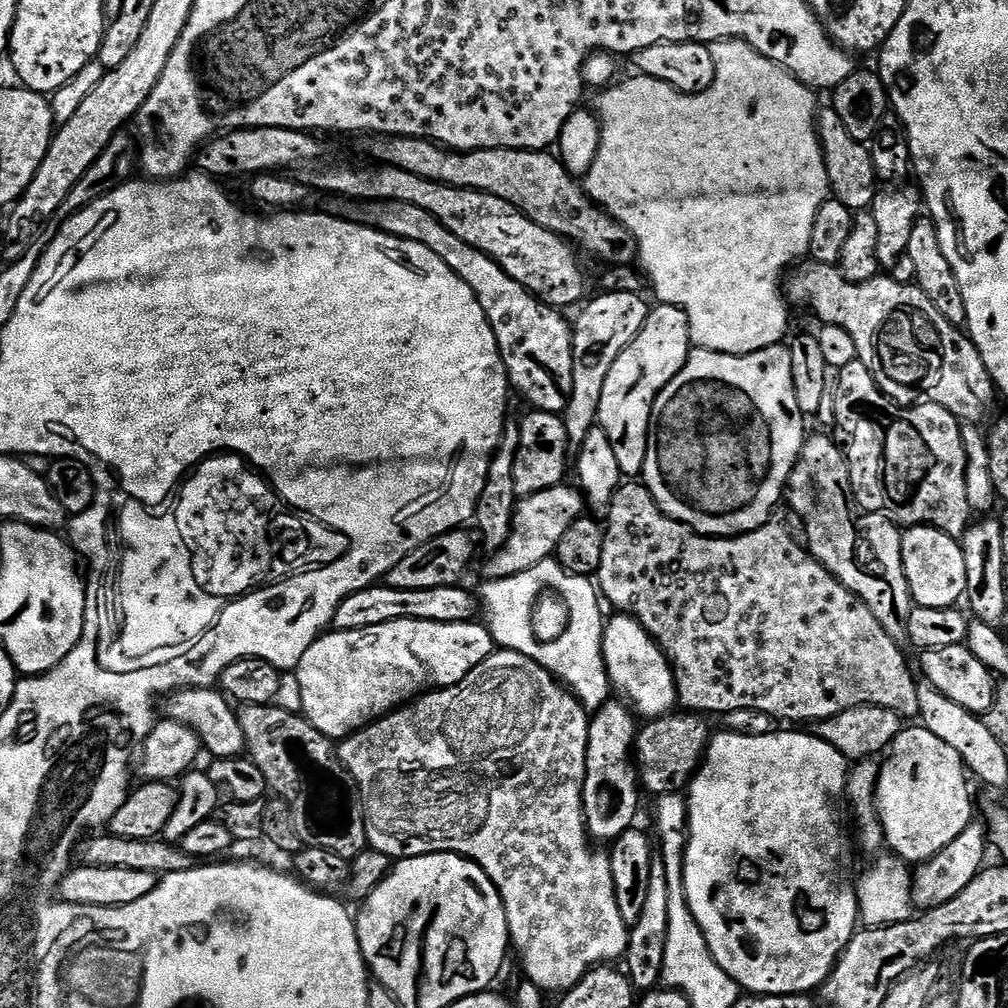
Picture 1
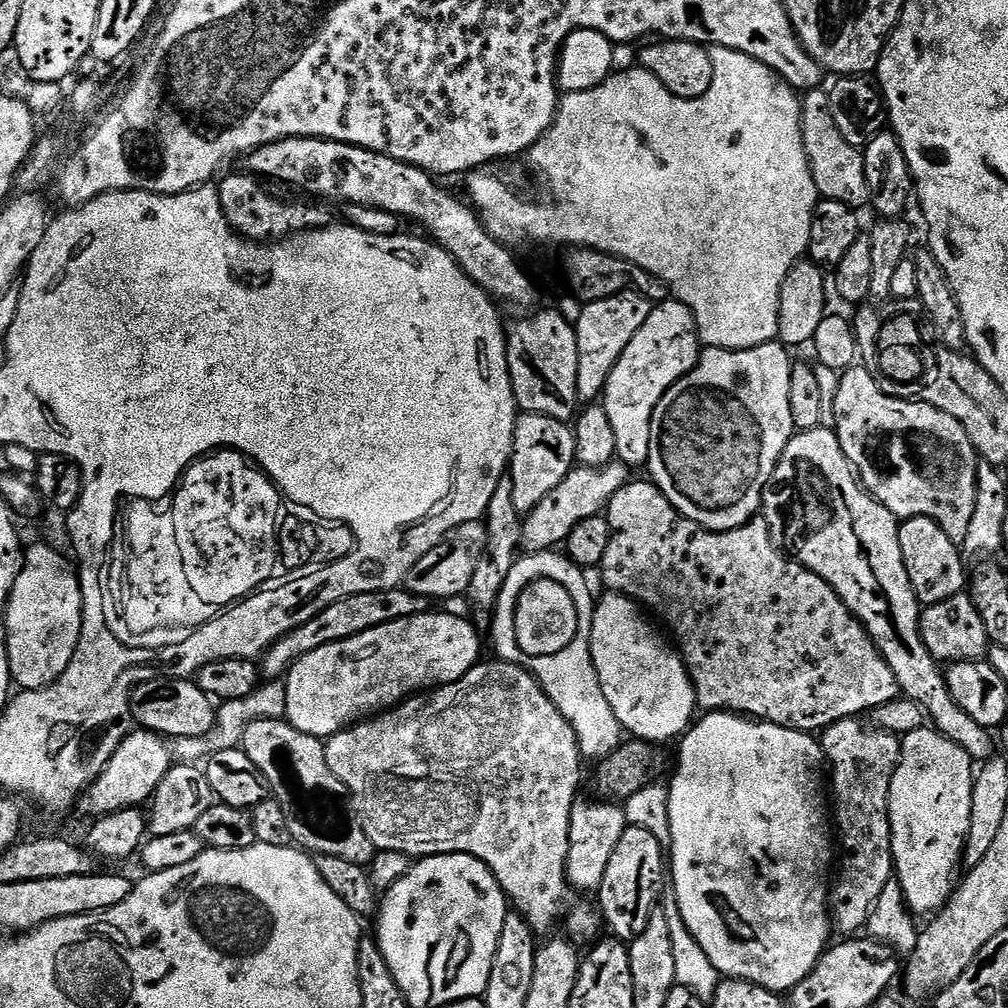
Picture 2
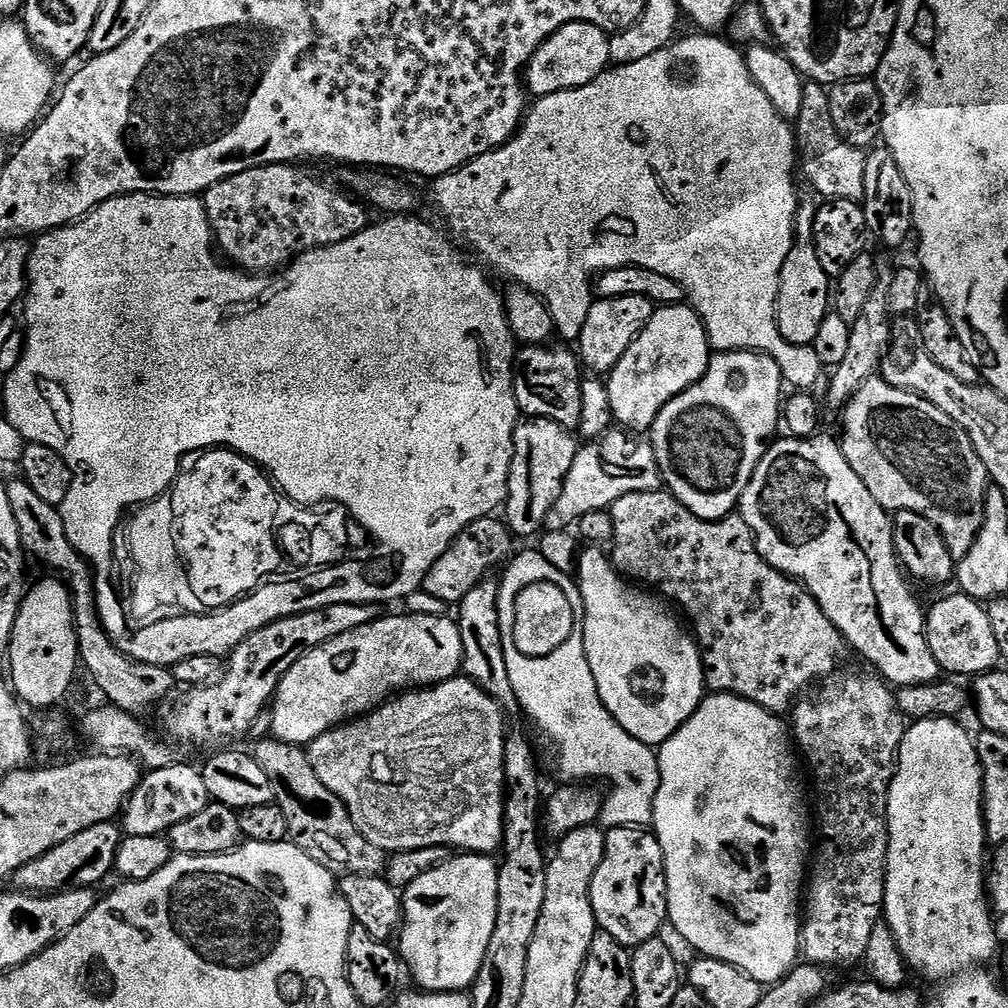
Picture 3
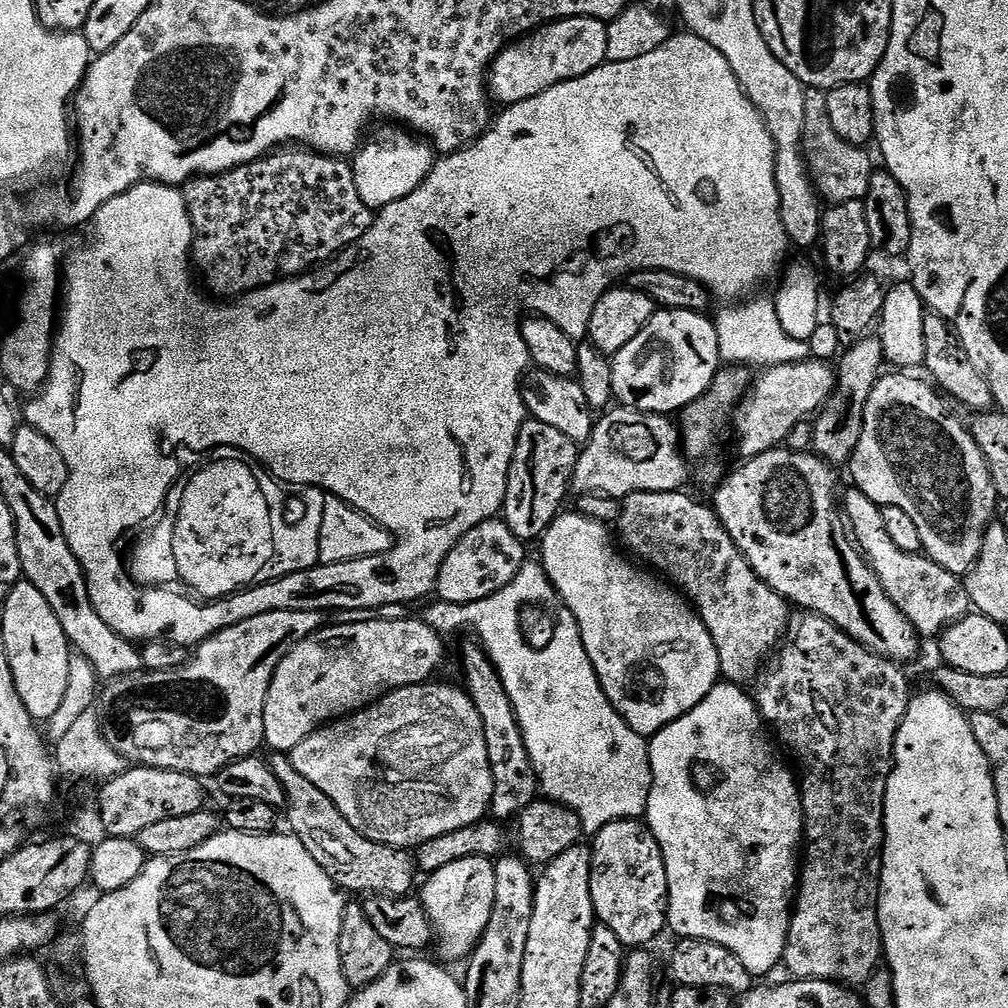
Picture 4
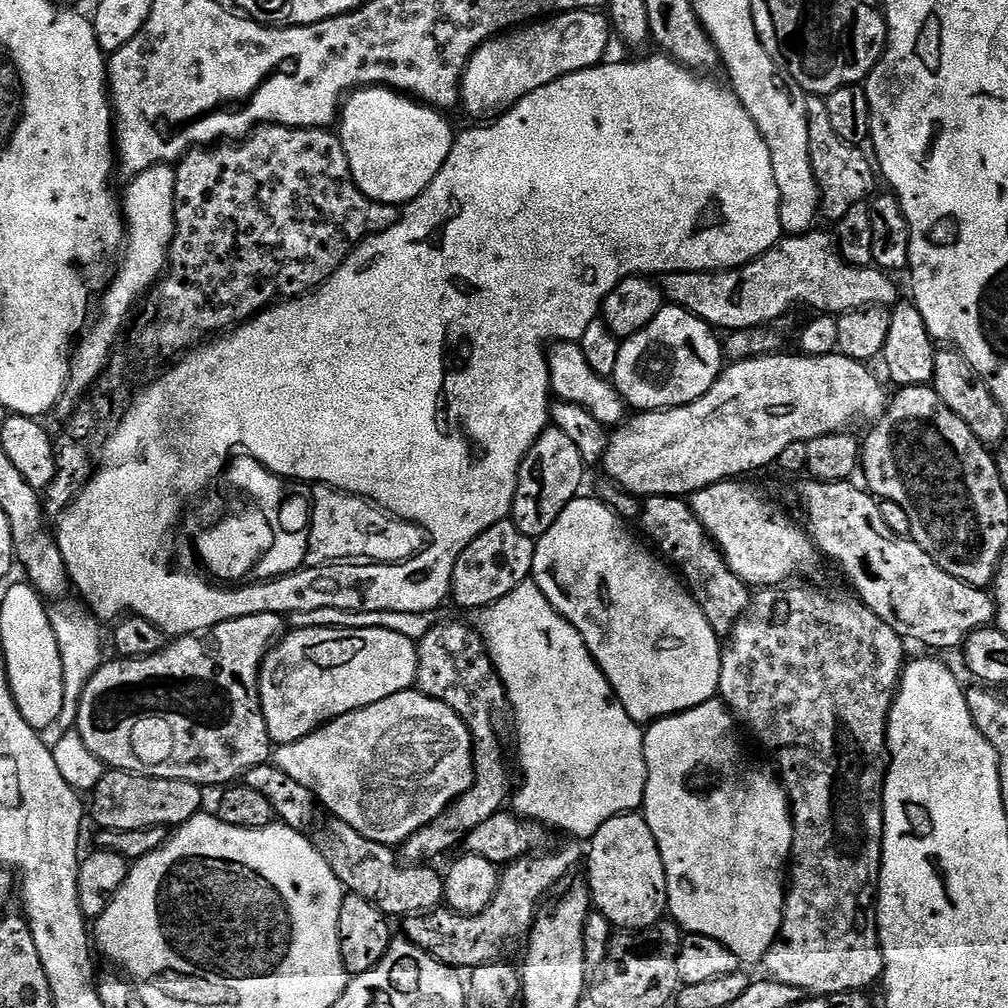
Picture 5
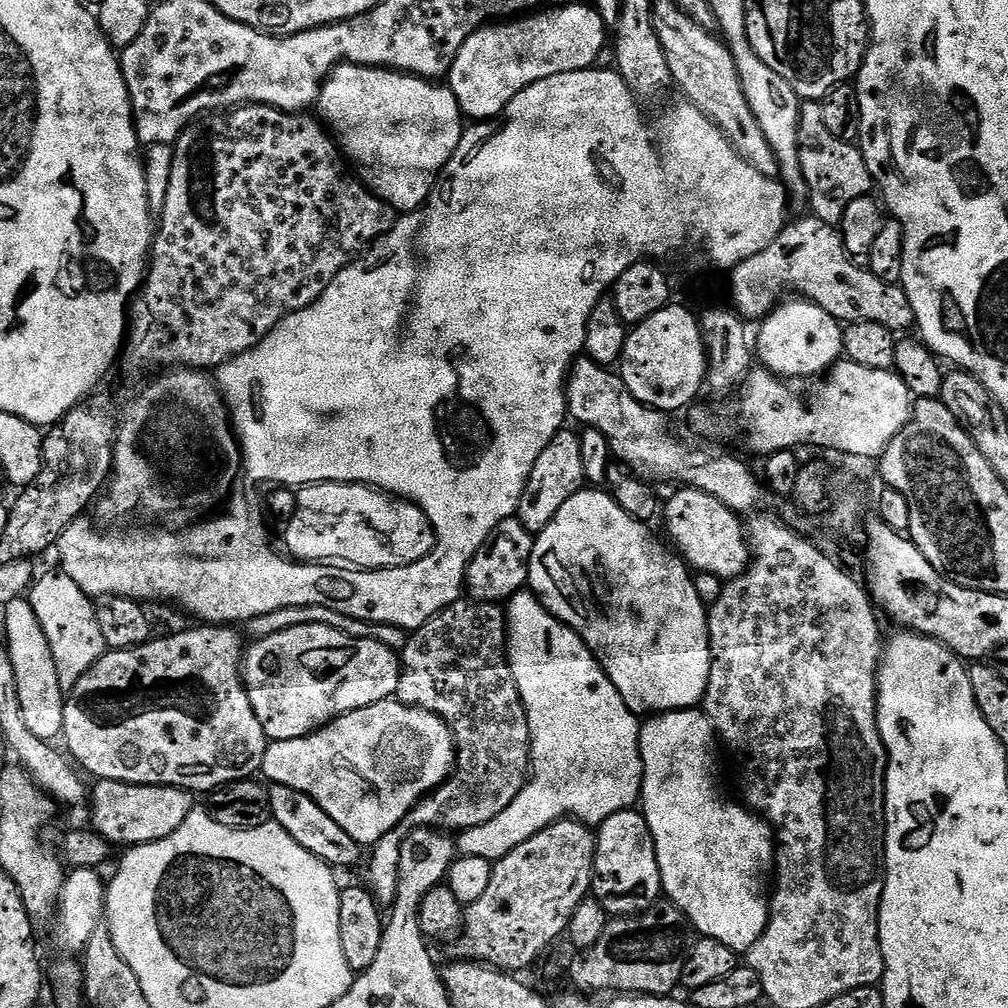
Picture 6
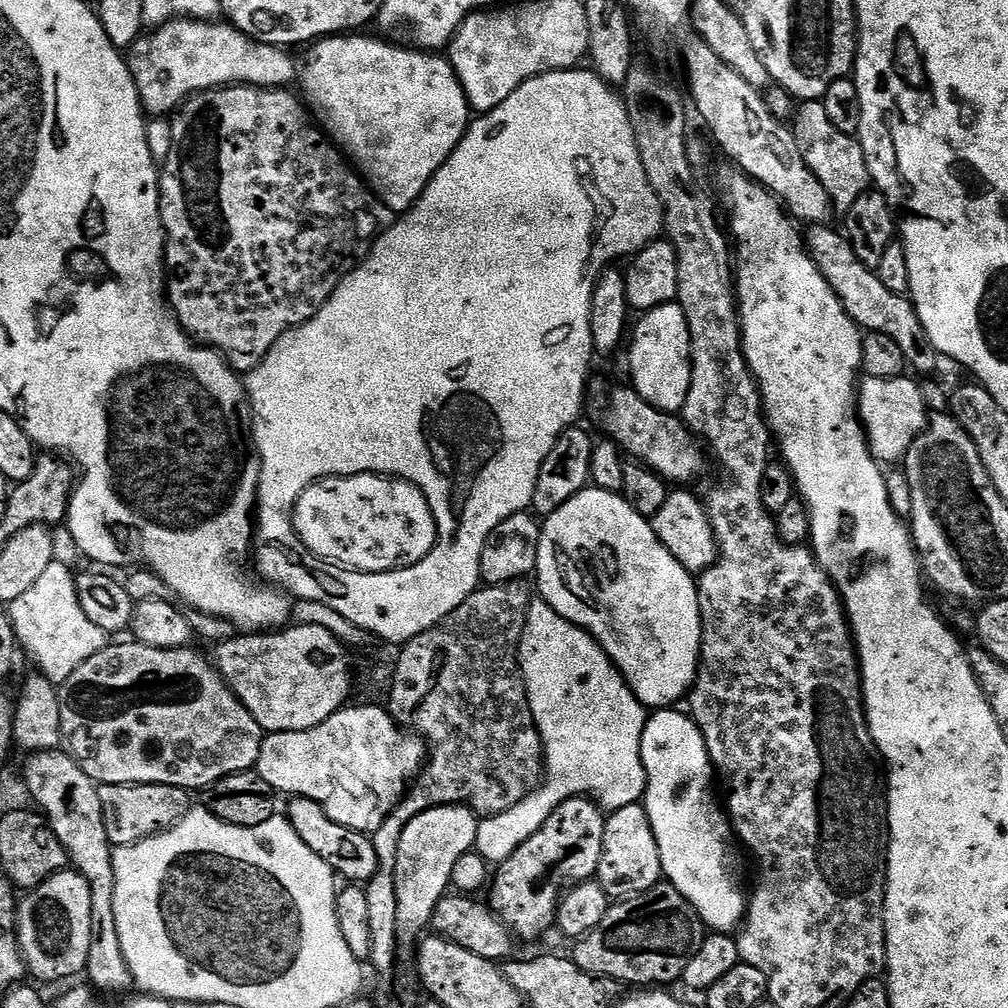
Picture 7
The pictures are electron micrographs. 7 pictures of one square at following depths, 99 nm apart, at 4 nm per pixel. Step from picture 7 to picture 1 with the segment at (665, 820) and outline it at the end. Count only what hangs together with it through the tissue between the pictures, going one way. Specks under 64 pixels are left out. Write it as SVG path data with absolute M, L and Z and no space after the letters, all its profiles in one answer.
M792 730L792 731L796 731L796 732L764 732L764 733L762 733L762 734L761 734L761 736L747 736L747 734L746 734L746 733L744 733L744 732L720 732L720 733L718 733L718 734L717 734L717 736L716 736L716 733L715 733L715 735L713 735L713 736L712 736L712 737L711 737L711 739L709 739L709 742L708 742L708 751L707 751L707 752L705 752L705 753L704 753L704 758L703 758L703 760L701 760L701 761L700 761L700 767L699 767L699 768L697 768L697 770L696 770L696 774L695 774L695 776L693 776L693 777L692 777L692 779L691 779L691 781L690 781L690 783L689 783L689 785L688 785L688 787L687 787L687 789L686 789L686 803L687 803L687 805L688 805L688 827L687 827L687 829L686 829L686 843L685 843L685 845L684 845L684 893L685 893L685 894L686 894L686 902L687 902L687 903L688 903L688 905L689 905L689 906L690 906L690 910L691 910L691 911L692 911L692 913L693 913L693 914L694 914L694 918L695 918L695 919L696 919L696 921L697 921L697 922L698 922L698 926L699 926L699 927L700 927L700 929L701 929L701 930L702 930L702 934L703 934L703 935L704 935L704 937L705 937L705 938L706 938L706 942L707 942L707 943L708 943L708 945L709 945L709 946L710 946L710 954L711 954L711 955L712 955L712 957L713 957L713 958L715 958L715 959L716 959L716 961L717 961L717 962L718 962L718 966L722 966L722 970L723 970L723 971L724 971L724 972L725 972L725 973L726 973L726 975L727 975L727 976L729 976L729 977L730 977L730 978L731 978L731 980L735 980L735 981L736 981L736 983L737 983L737 984L739 984L739 985L740 985L740 987L741 987L741 989L743 989L743 991L744 991L744 992L745 992L745 993L748 993L748 994L755 994L755 995L758 995L758 996L798 996L798 995L801 995L801 994L812 994L812 993L815 993L815 992L816 992L816 991L817 991L817 989L819 989L819 987L820 987L820 985L821 985L821 984L823 984L823 983L824 983L824 981L825 981L825 980L827 980L827 978L828 978L828 975L830 975L830 973L831 973L831 972L832 972L832 967L834 967L834 965L836 965L836 959L837 959L837 958L839 958L839 957L840 957L840 955L842 955L842 953L844 953L844 947L846 947L846 945L848 945L848 944L849 944L849 942L851 942L851 941L852 941L852 937L853 937L853 936L855 936L855 935L856 935L856 933L857 933L857 931L858 931L858 917L859 917L859 914L860 914L860 907L859 907L859 906L858 906L858 905L857 905L857 904L856 904L856 884L855 884L855 883L854 883L854 876L851 876L851 874L850 874L850 873L848 873L848 848L847 848L847 846L846 846L846 845L844 845L844 836L843 836L843 834L842 834L842 833L840 833L840 820L839 820L839 816L840 816L840 804L841 804L841 808L842 808L842 801L843 801L843 800L844 800L844 799L845 799L845 795L844 795L844 787L845 787L845 786L846 786L846 782L847 782L847 781L848 781L848 774L849 774L849 771L850 771L850 761L849 761L849 760L848 760L848 759L846 759L846 757L845 757L845 756L844 756L844 755L843 755L843 754L841 754L841 753L840 753L840 751L838 751L838 749L836 749L836 748L835 748L835 747L834 747L834 746L830 746L830 742L826 742L826 741L825 741L825 740L824 740L824 739L822 739L822 738L821 738L821 736L817 736L817 735L815 735L815 734L813 734L813 733L812 733L812 732L811 732L811 731L808 731L808 730Z

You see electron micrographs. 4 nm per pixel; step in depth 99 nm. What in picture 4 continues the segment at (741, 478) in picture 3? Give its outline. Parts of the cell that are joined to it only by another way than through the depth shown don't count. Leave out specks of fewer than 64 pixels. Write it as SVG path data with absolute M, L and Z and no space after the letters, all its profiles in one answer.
M724 366L717 372L714 382L693 404L688 404L678 416L678 427L682 437L682 455L689 465L700 467L700 480L716 486L725 479L726 471L720 465L720 451L724 439L730 436L734 424L737 404L744 399L753 383L754 376L744 366Z

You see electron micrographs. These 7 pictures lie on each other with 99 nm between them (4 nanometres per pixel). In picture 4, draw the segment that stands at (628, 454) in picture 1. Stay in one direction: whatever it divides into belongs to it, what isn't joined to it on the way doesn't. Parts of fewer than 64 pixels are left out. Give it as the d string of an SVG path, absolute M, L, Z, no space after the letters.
M662 308L655 312L646 322L642 334L634 338L617 356L611 357L612 373L614 374L613 397L623 407L633 408L636 412L658 412L676 414L688 404L693 404L714 382L717 372L722 367L718 350L718 334L715 323L703 312L690 310L670 310Z

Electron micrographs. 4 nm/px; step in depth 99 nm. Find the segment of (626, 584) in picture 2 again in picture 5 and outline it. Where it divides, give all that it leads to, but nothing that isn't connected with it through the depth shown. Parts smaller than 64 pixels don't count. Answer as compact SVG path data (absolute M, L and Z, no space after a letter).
M649 496L643 501L638 527L652 539L651 547L682 577L716 635L727 637L749 611L750 588L730 571L720 548L693 514L691 503L675 496Z

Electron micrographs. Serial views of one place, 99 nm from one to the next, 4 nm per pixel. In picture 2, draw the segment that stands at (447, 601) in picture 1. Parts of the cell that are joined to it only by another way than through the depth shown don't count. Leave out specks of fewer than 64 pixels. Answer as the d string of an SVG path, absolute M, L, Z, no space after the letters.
M403 586L342 598L338 602L326 606L326 610L314 614L314 618L310 618L310 622L298 626L290 634L286 634L282 639L276 641L262 657L263 675L269 681L281 679L301 658L322 646L333 644L339 640L349 640L366 630L374 630L374 626L382 626L402 618L418 616L421 612L429 611L429 608L429 601L425 597L415 596L413 592L409 592Z

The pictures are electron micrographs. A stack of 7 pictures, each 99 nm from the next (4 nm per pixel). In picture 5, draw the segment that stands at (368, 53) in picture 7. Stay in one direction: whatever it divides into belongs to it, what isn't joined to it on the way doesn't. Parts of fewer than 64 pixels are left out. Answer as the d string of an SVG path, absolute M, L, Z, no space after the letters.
M358 88L345 99L338 117L340 136L338 142L346 150L346 158L350 162L350 174L375 204L395 204L407 206L411 200L416 200L434 182L438 170L446 162L454 143L452 124L445 113L438 108L430 108L410 96L393 92L391 88Z

